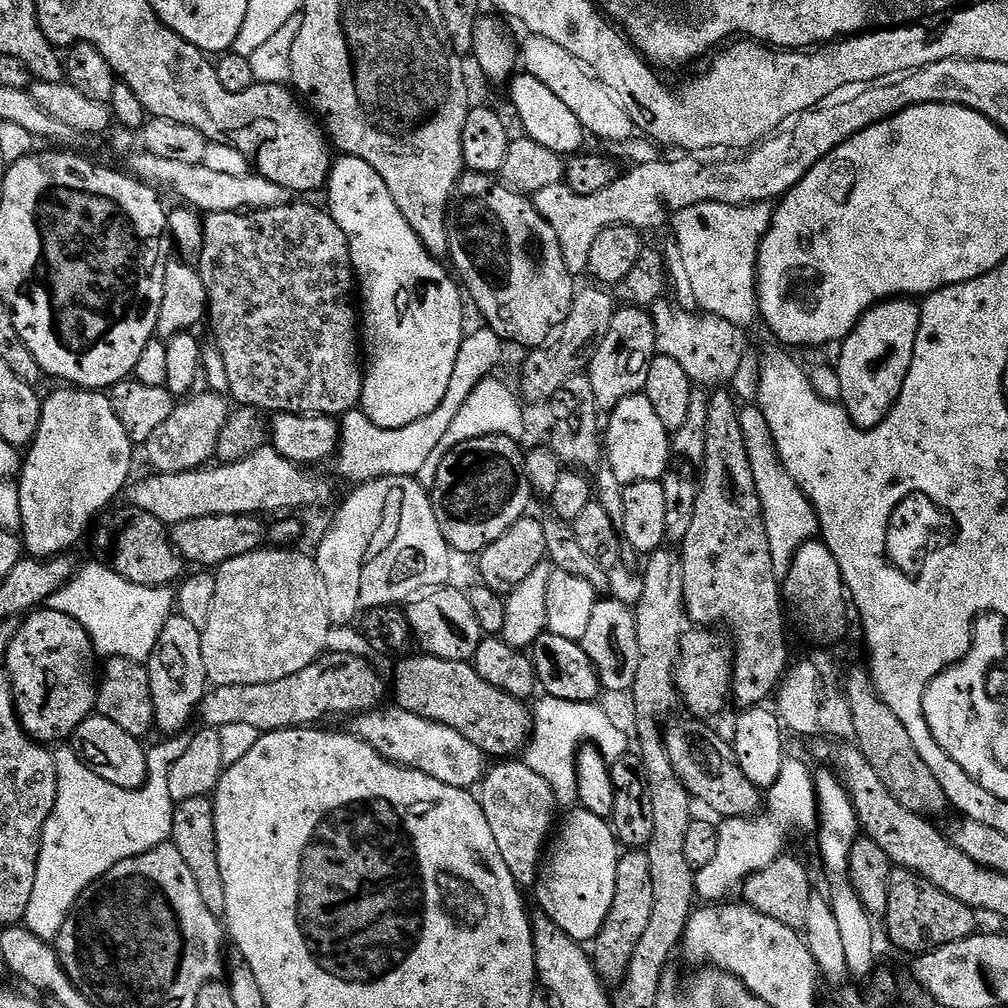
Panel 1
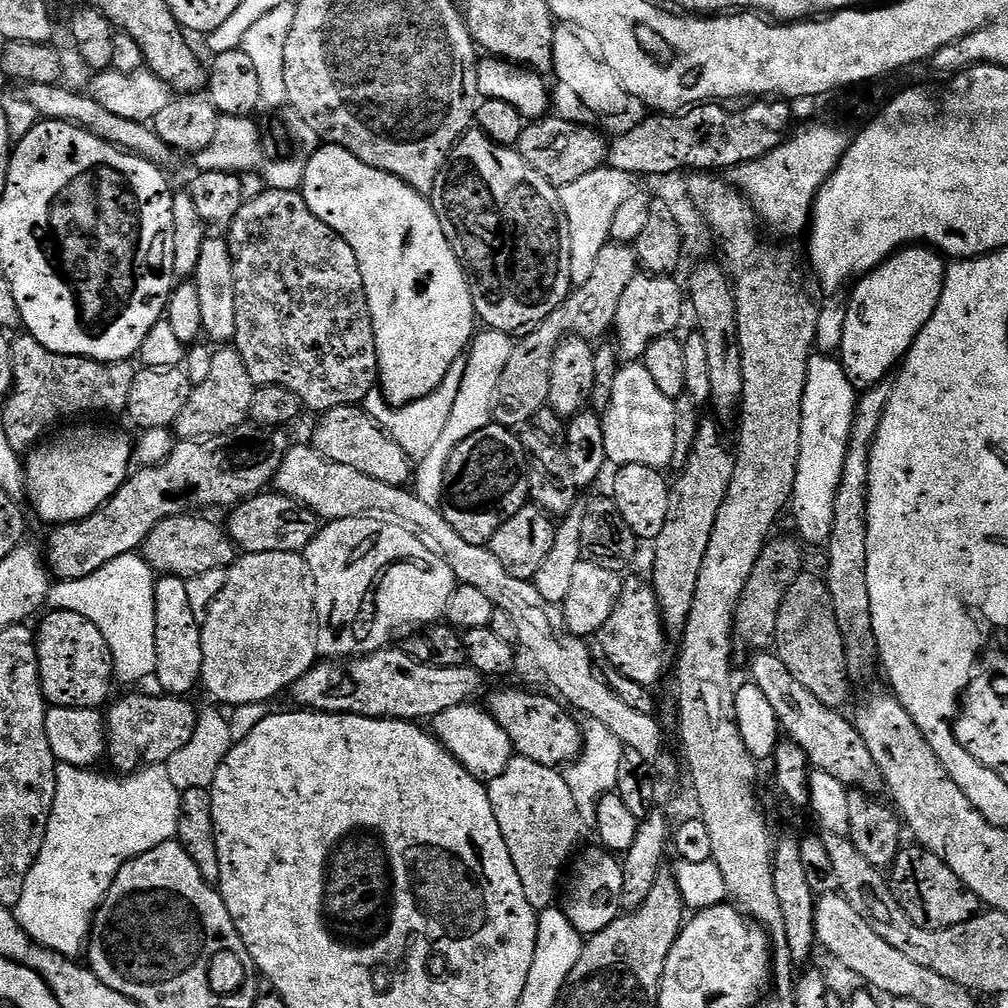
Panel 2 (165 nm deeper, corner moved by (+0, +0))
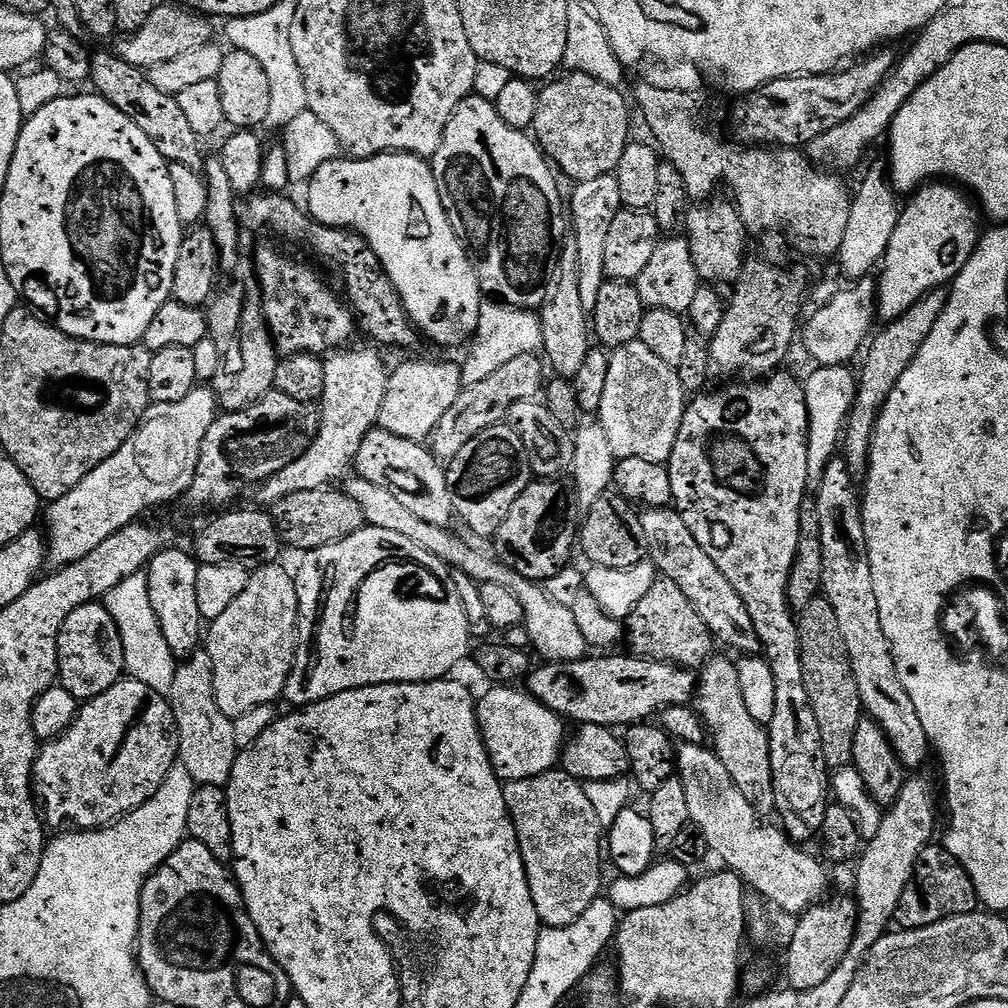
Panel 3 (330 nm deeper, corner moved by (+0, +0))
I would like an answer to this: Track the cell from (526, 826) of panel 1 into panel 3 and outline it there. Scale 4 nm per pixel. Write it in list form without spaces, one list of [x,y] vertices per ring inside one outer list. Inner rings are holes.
[[[553,770],[525,780],[510,780],[504,784],[508,817],[514,822],[516,844],[522,854],[530,898],[538,910],[541,925],[550,928],[570,926],[601,895],[600,852],[602,856],[602,829],[590,798],[586,798],[584,784],[570,778],[563,770]]]

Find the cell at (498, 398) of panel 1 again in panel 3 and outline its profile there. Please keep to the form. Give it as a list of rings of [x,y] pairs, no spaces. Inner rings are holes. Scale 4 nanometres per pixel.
[[[499,302],[481,303],[476,332],[466,348],[468,357],[460,364],[460,379],[465,385],[482,382],[482,378],[490,378],[498,366],[506,366],[506,362],[518,358],[518,354],[536,354],[543,346],[540,317],[535,311],[511,308]]]

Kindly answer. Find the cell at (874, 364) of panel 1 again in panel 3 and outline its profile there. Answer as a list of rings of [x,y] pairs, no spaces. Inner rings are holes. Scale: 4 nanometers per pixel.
[[[929,182],[911,193],[909,200],[912,201],[901,207],[898,226],[894,226],[894,235],[886,246],[886,254],[878,272],[876,315],[884,322],[896,320],[910,306],[914,306],[914,302],[918,302],[935,288],[951,285],[952,279],[962,270],[982,235],[980,224],[976,221],[978,212],[973,201],[951,182]]]

